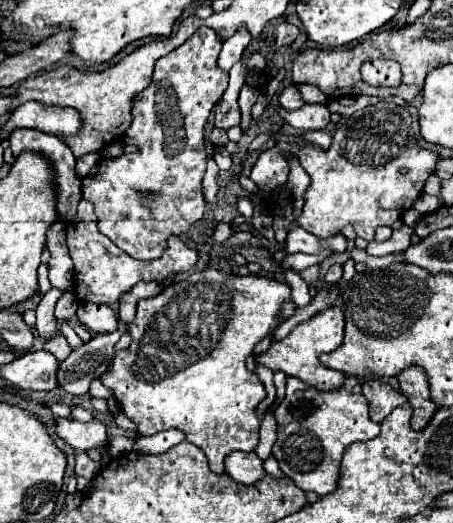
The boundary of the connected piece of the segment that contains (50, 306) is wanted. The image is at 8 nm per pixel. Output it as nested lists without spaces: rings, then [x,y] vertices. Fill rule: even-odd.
[[[51,288],[45,296],[43,296],[43,300],[39,302],[39,306],[37,306],[37,332],[41,334],[41,336],[53,336],[55,332],[57,332],[57,326],[59,326],[59,322],[57,322],[57,318],[53,316],[53,310],[55,310],[55,304],[57,304],[57,300],[61,298],[61,290],[57,290],[57,288]]]

